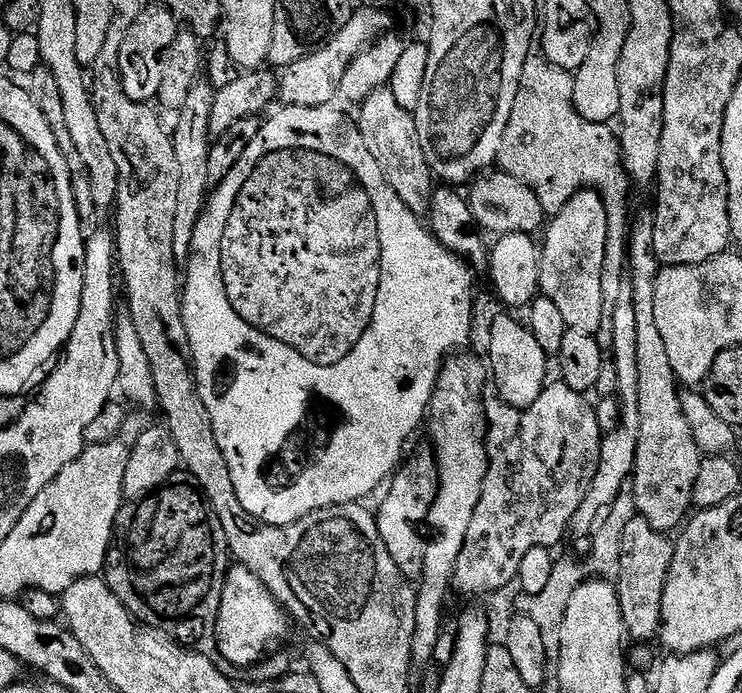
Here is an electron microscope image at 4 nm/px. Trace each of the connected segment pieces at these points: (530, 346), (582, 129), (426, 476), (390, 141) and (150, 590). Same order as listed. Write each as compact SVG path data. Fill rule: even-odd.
M500 316L488 332L488 356L490 376L496 379L499 399L515 408L529 408L538 402L544 393L548 376L550 357L538 346L538 338L523 323L512 316ZM492 363L492 364L491 364ZM545 379L545 380L544 380Z
M538 36L532 38L526 63L522 66L522 78L518 86L518 98L514 98L514 110L510 110L510 122L506 122L506 134L502 134L499 171L512 175L526 185L538 202L545 206L563 206L574 198L574 194L591 190L599 194L608 208L609 221L627 221L628 192L630 181L624 168L624 155L620 153L620 142L615 131L607 125L586 122L576 113L574 106L575 75L561 68L555 68L545 59L544 47Z
M424 442L410 456L391 477L387 485L388 493L380 504L380 512L375 513L375 518L380 541L386 546L386 550L390 550L390 558L394 558L401 577L419 578L424 574L424 542L421 533L416 533L416 524L423 525L427 521L428 511L436 497L436 457L431 443L428 442Z
M391 87L380 88L370 98L359 105L360 120L358 127L362 134L362 142L366 142L366 150L378 162L382 174L386 174L386 182L398 198L411 212L427 213L428 199L434 191L434 177L426 162L426 154L422 154L422 142L418 142L418 126L413 113L402 110L394 99Z
M176 483L163 484L149 496L141 496L121 507L116 516L114 546L108 550L106 579L110 590L139 623L171 636L185 649L216 662L220 660L220 652L216 649L216 619L222 602L224 577L230 567L226 534L222 522L218 522L214 510L195 483Z

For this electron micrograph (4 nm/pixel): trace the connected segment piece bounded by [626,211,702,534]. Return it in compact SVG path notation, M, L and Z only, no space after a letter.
M648 211L634 220L631 221L632 233L629 234L628 240L626 239L628 253L626 276L629 281L632 279L630 287L634 315L637 318L640 433L636 451L636 471L632 474L630 486L634 490L634 502L641 518L650 522L654 530L672 534L689 519L693 511L694 478L698 478L702 453L694 442L694 434L690 434L690 424L686 422L686 414L682 414L681 391L678 389L674 366L670 366L666 342L658 331L658 321L654 315L654 297L658 287L658 274L662 267L660 260L654 254L656 218L651 211Z

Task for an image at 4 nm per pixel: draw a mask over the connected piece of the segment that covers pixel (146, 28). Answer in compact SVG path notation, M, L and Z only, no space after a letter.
M146 6L142 14L134 18L134 26L130 26L118 54L120 85L122 90L126 90L126 98L139 104L147 104L159 97L166 54L170 46L174 46L177 31L176 15L168 8Z

